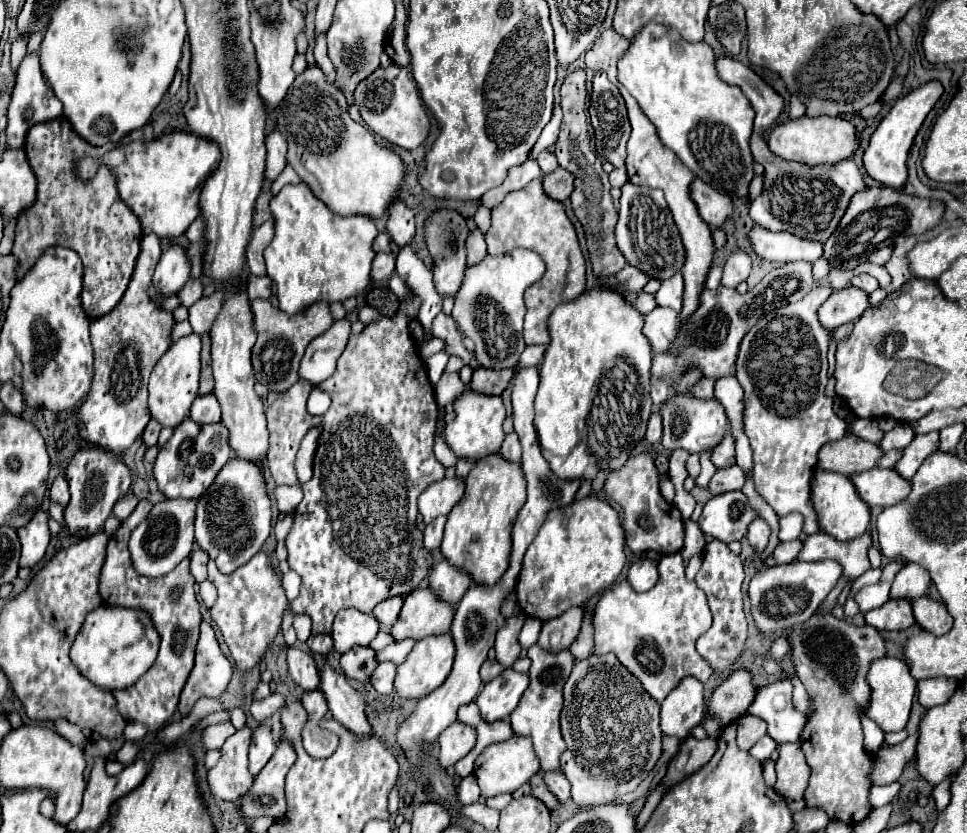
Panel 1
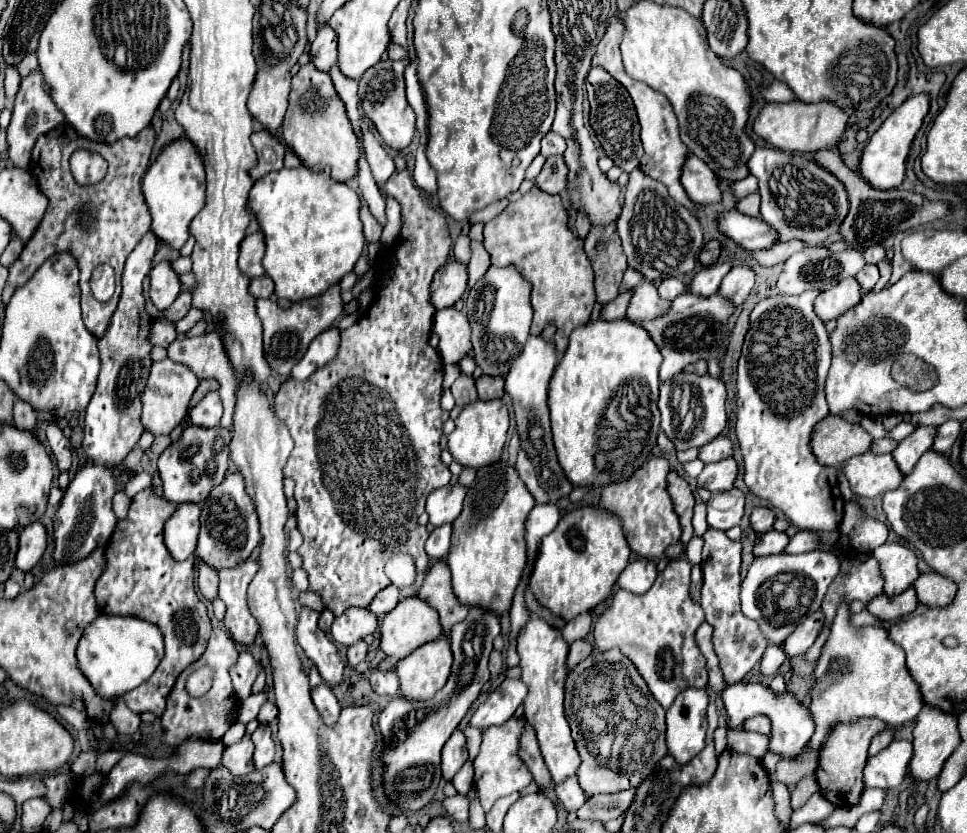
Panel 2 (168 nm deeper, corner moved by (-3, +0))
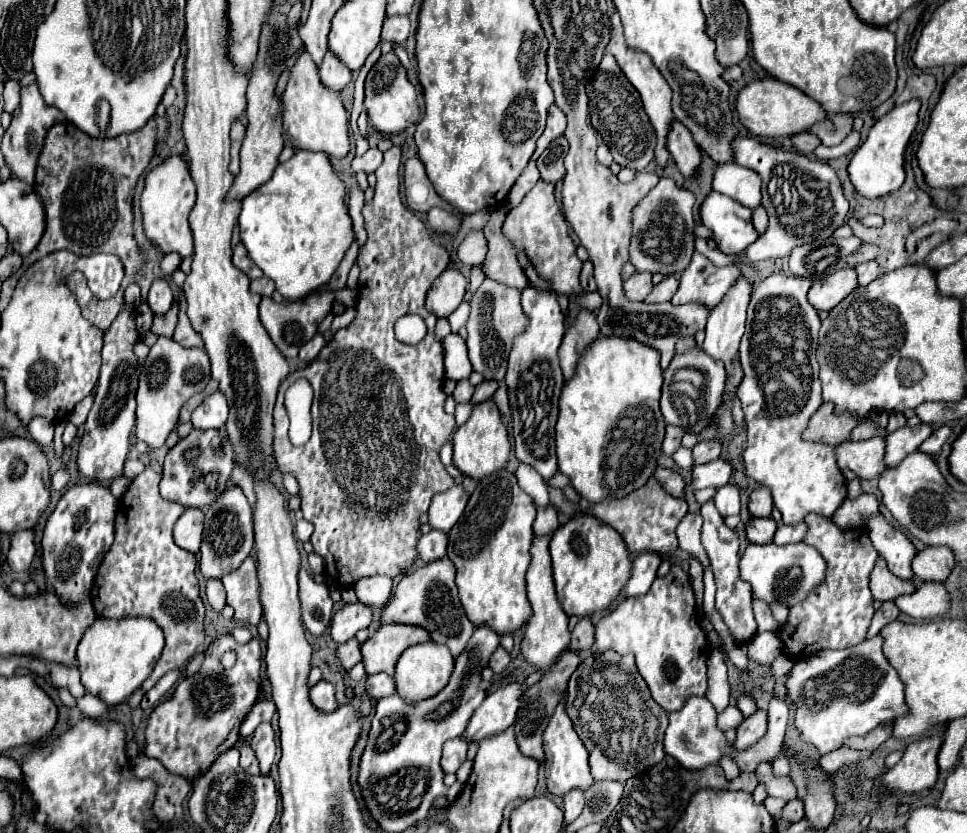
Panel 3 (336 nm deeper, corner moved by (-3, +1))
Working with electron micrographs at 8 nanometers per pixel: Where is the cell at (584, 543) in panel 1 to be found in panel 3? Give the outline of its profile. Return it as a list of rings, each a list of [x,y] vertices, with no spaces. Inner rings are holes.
[[[588,514],[568,520],[552,534],[550,554],[558,602],[568,616],[578,618],[608,610],[626,586],[632,570],[632,560],[628,556],[630,552],[622,536],[612,526],[606,526]]]

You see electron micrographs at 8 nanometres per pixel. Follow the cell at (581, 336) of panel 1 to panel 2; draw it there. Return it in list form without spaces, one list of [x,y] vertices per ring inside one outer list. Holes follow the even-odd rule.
[[[596,319],[570,335],[568,349],[558,361],[548,383],[548,409],[558,463],[572,485],[608,485],[628,479],[652,453],[660,431],[658,413],[658,369],[662,355],[650,335],[628,319]]]

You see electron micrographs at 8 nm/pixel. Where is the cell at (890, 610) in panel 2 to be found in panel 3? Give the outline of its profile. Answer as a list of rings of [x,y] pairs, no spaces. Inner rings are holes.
[[[878,556],[876,564],[874,564],[874,570],[870,574],[870,590],[872,590],[876,600],[886,602],[886,600],[896,600],[902,594],[912,594],[914,592],[914,584],[894,576],[888,570],[884,558]]]

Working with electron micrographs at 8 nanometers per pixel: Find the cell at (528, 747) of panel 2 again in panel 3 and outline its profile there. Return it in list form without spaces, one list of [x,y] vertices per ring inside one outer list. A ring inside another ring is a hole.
[[[564,650],[558,658],[558,662],[554,662],[556,666],[552,666],[540,682],[536,682],[534,686],[528,686],[522,696],[520,696],[520,710],[518,710],[518,716],[516,716],[516,724],[514,724],[514,732],[516,732],[516,742],[518,742],[518,748],[522,754],[530,756],[530,758],[536,758],[538,762],[544,760],[544,750],[542,750],[542,732],[546,730],[548,726],[548,720],[552,718],[556,706],[560,704],[562,696],[566,694],[566,688],[568,688],[568,678],[572,676],[572,672],[576,670],[576,666],[580,664],[580,658],[576,652],[572,650]]]

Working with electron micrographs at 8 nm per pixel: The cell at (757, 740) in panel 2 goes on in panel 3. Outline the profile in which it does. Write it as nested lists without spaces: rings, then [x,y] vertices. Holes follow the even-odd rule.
[[[728,706],[726,710],[718,712],[718,718],[716,718],[716,724],[720,730],[728,730],[730,726],[738,728],[740,726],[740,720],[744,720],[744,716],[738,712],[736,706]]]

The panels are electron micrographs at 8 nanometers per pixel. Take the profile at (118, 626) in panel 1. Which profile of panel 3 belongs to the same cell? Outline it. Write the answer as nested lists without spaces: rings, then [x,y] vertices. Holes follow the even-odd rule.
[[[96,618],[78,644],[78,668],[84,688],[108,706],[122,704],[150,676],[164,648],[162,630],[150,618]]]

